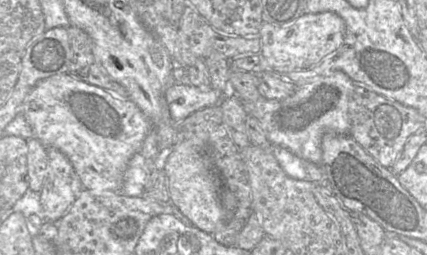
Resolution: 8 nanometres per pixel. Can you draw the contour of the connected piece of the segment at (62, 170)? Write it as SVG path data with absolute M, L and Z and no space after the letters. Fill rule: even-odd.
M47 147L47 174L39 194L44 221L57 223L83 190L82 183L68 157Z

